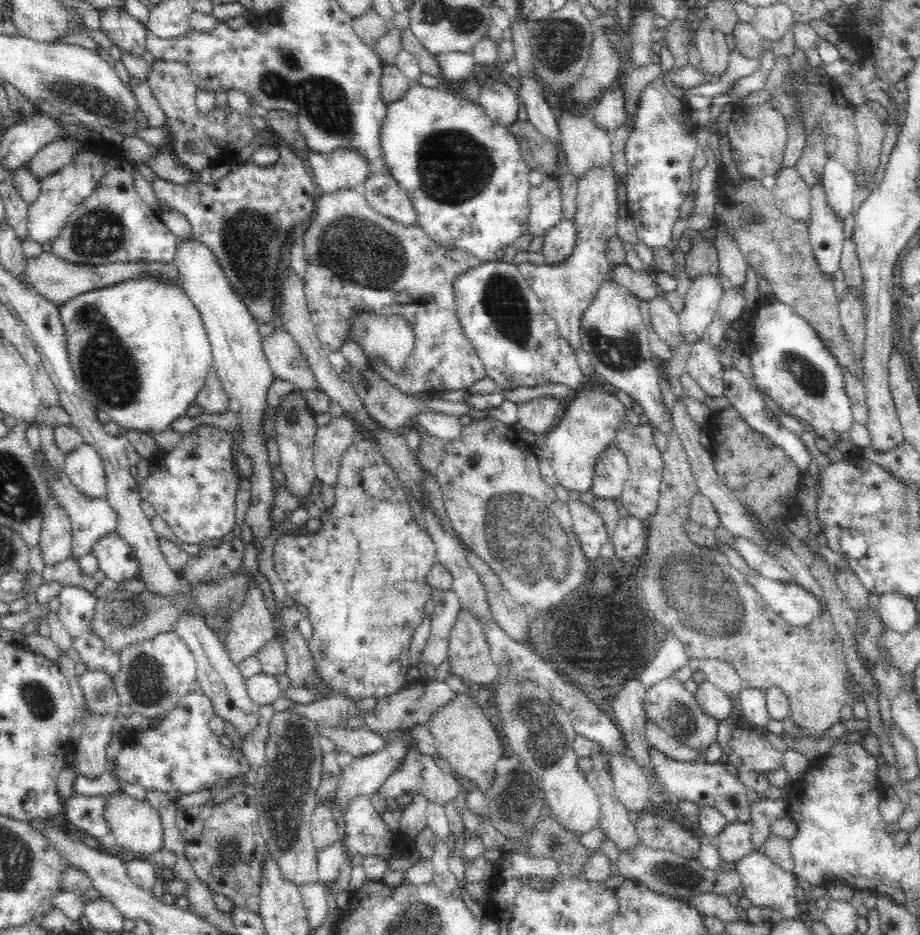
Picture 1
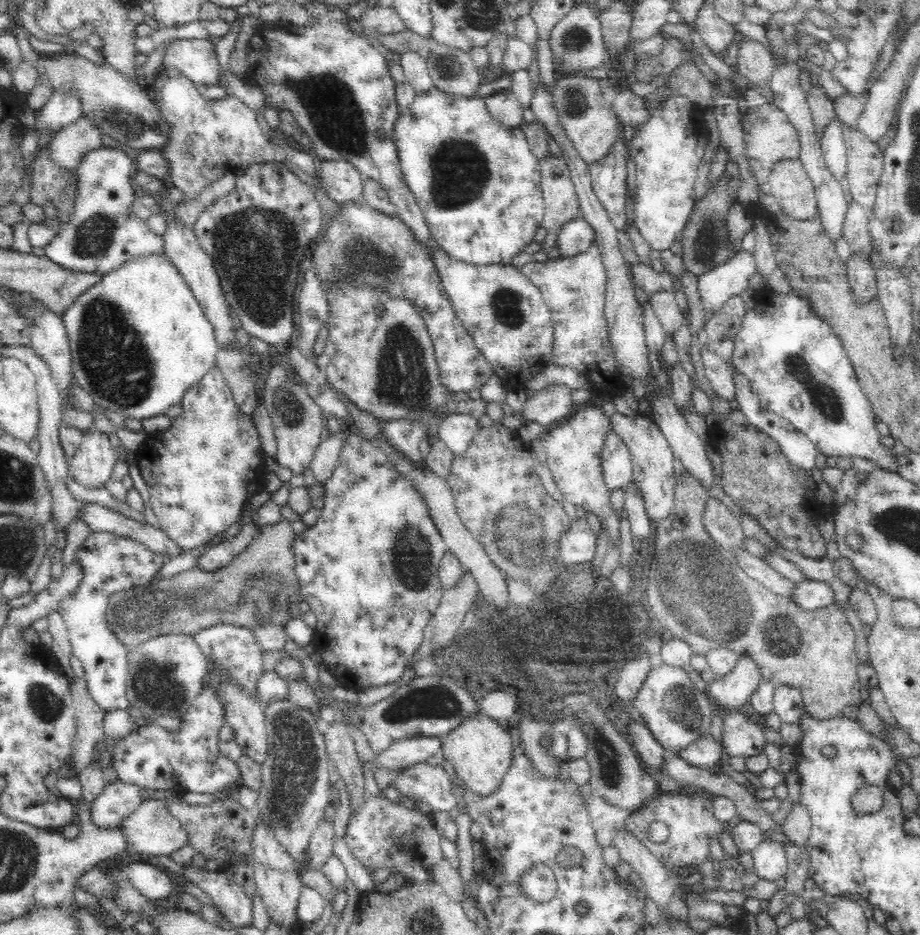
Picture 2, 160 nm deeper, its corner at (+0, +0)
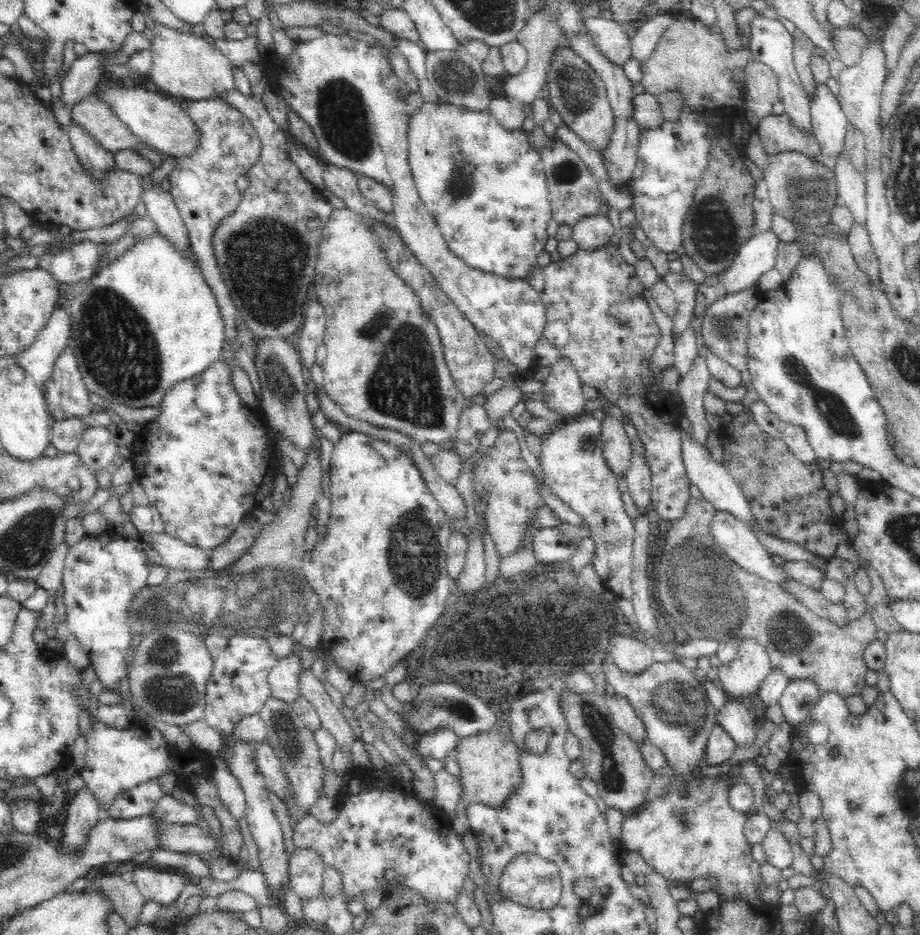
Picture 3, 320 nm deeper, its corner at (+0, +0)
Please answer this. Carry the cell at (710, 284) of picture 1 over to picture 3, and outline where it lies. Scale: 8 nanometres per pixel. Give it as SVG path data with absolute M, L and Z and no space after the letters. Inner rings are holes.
M772 230L754 233L729 266L716 273L717 288L722 288L726 295L753 288L760 275L773 268L778 240Z

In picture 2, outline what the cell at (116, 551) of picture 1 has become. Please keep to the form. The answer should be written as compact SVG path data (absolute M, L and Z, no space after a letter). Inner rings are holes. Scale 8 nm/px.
M94 533L79 546L75 558L84 566L84 580L74 592L59 602L57 610L68 630L71 654L84 666L87 689L100 707L107 711L125 709L125 680L128 674L128 649L108 631L105 612L108 597L148 583L164 564L161 554L147 550L140 542L113 533Z

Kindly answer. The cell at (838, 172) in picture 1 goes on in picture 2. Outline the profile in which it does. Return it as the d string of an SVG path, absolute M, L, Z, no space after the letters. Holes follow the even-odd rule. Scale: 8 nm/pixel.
M838 119L832 120L828 124L824 136L819 140L824 163L838 182L846 175L847 166L846 149L840 129Z

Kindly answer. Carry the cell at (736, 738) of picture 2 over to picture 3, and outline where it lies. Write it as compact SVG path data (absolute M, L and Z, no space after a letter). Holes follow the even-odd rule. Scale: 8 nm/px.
M728 699L721 712L717 713L717 724L722 725L738 748L750 746L756 740L758 722L748 712L741 701Z

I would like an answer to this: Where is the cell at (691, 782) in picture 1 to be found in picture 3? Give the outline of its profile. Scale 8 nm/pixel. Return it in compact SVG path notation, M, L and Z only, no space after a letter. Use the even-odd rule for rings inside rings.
M617 693L613 696L605 695L605 701L610 707L611 717L616 726L621 728L624 734L638 744L647 740L643 720L624 697Z

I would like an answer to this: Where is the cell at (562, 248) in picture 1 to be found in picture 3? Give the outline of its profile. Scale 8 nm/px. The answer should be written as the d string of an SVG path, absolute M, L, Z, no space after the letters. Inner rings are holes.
M599 214L581 218L571 227L570 238L578 244L579 249L587 252L608 245L610 238L617 233L617 224Z

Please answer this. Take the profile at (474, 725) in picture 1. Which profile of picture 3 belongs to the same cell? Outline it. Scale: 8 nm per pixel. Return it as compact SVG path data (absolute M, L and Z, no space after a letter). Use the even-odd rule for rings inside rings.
M492 727L488 730L459 737L456 741L456 760L461 768L461 797L454 812L445 819L448 821L453 834L461 837L469 830L466 818L466 805L470 801L482 802L492 807L499 807L505 798L512 794L515 786L521 779L521 766L519 765L520 750L514 741L504 736L503 730Z

